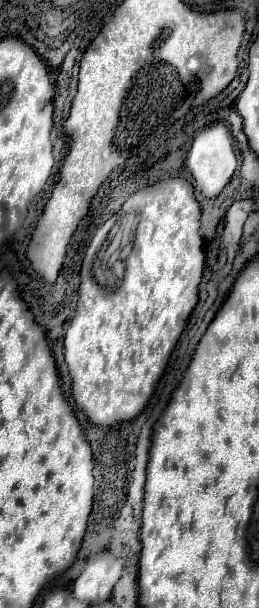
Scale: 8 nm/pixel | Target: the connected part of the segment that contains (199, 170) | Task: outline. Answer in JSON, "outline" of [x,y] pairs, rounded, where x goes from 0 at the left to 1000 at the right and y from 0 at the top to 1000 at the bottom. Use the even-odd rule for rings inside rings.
{"outline":[[[822,204],[822,207],[799,207],[792,214],[776,214],[753,224],[745,237],[737,237],[737,247],[722,253],[714,273],[737,283],[761,309],[784,316],[784,322],[830,326],[861,313],[861,306],[892,296],[892,289],[900,289],[900,283],[915,276],[915,260],[907,260],[900,227],[892,227],[884,207],[869,207],[869,204]]]}

